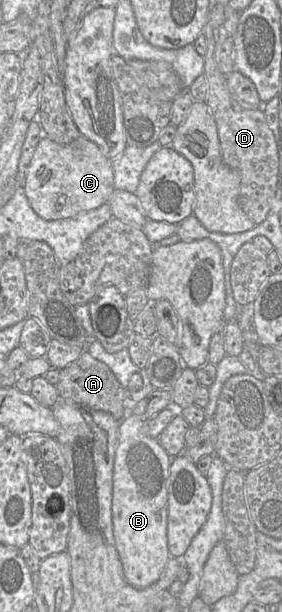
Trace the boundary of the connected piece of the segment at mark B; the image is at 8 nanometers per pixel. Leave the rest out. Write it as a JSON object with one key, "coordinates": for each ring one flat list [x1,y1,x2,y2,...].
{"coordinates":[[131,412,119,422,113,471,113,533,124,575,138,588,155,583,171,558,167,538,171,461,159,442,146,433,145,422]]}

